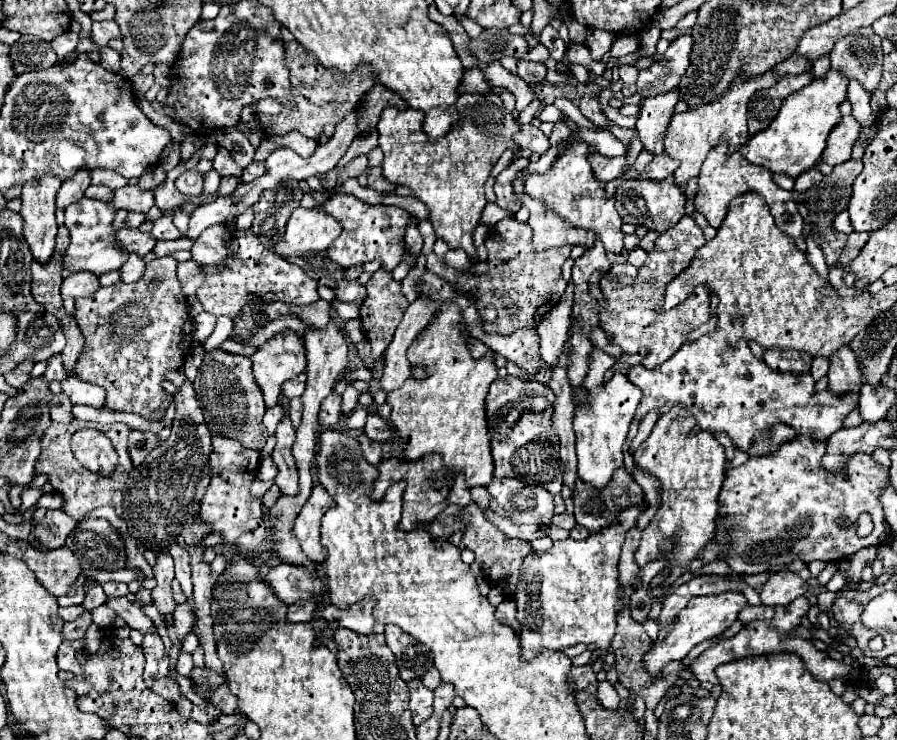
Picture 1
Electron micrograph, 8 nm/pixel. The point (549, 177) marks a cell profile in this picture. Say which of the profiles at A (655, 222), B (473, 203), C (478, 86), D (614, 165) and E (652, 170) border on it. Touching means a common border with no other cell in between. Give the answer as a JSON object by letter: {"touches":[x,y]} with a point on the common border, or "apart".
{"A":{"touches":[617,211]},"B":"apart","C":"apart","D":{"touches":[592,170]},"E":"apart"}

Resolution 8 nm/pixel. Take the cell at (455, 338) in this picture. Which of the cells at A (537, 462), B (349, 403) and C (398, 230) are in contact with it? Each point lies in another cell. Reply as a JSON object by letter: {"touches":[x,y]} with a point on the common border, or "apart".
{"A":{"touches":[487,429]},"B":"apart","C":"apart"}

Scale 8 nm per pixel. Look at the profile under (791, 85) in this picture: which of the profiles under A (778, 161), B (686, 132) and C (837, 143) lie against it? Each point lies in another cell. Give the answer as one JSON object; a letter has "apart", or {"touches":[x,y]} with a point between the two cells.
{"A":{"touches":[781,105]},"B":{"touches":[750,98]},"C":"apart"}

